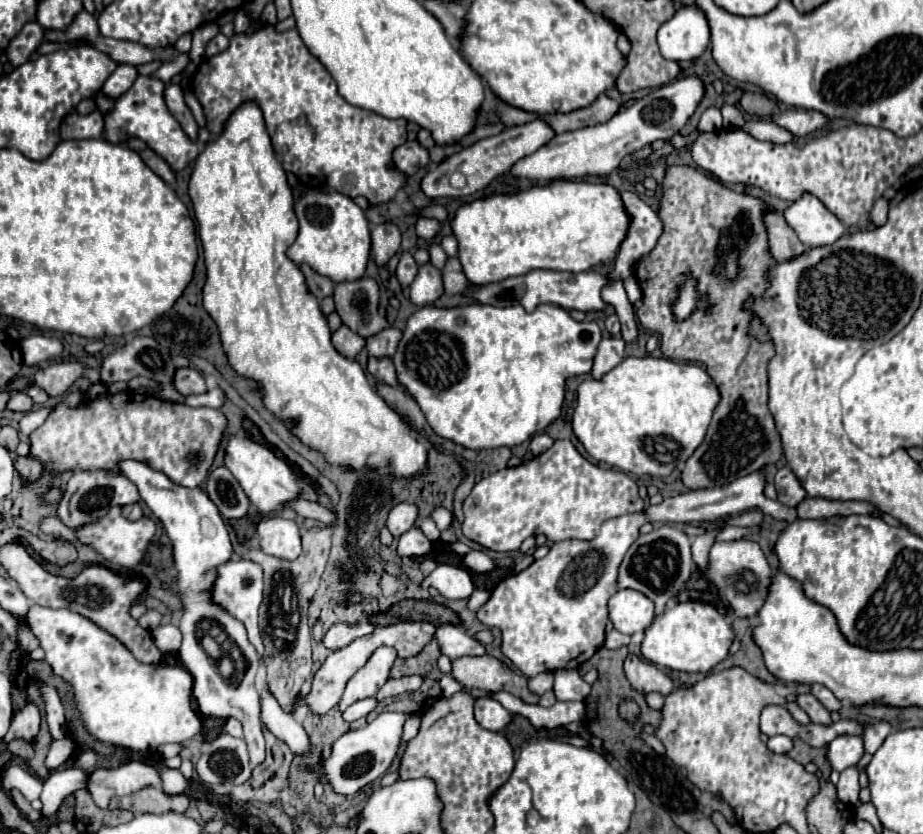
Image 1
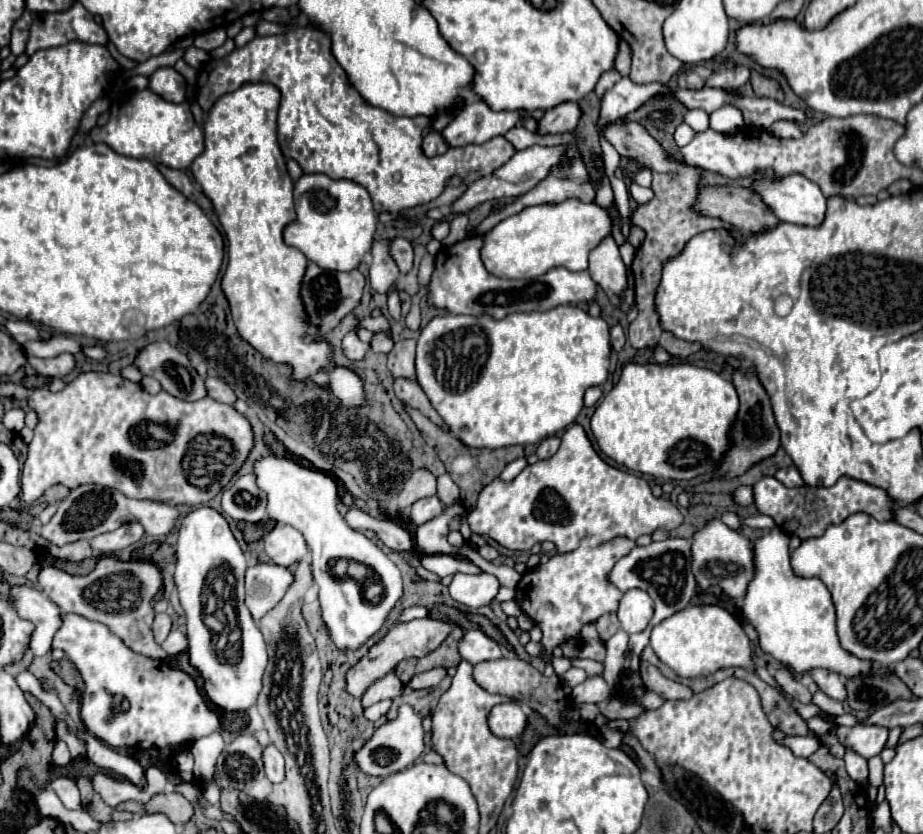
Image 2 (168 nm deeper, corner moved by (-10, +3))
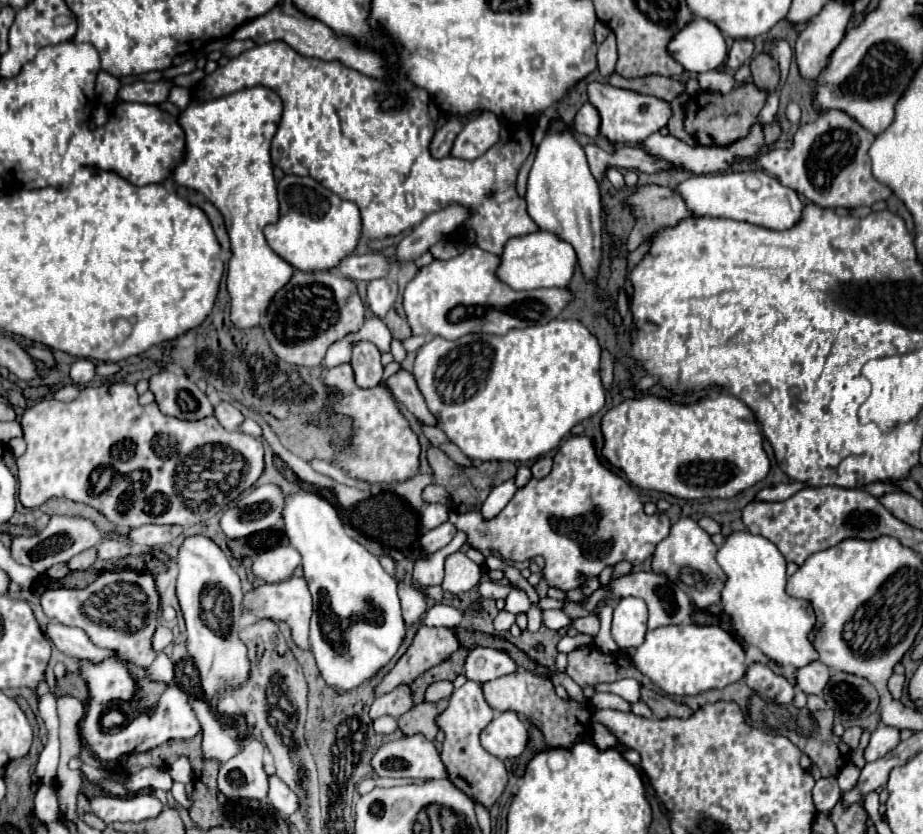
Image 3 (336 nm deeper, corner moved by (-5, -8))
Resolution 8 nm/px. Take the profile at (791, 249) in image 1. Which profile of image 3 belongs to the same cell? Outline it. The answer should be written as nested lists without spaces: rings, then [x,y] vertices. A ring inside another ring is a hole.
[[[646,185],[638,189],[626,203],[634,207],[636,225],[626,241],[626,249],[634,251],[648,235],[658,229],[674,227],[684,219],[696,217],[682,195],[670,187],[660,185]]]

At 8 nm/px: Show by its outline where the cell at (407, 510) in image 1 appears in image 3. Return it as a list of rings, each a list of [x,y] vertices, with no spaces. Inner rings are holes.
[[[426,505],[422,515],[420,515],[420,523],[422,523],[422,531],[434,529],[438,525],[442,525],[448,519],[448,509],[444,505]]]

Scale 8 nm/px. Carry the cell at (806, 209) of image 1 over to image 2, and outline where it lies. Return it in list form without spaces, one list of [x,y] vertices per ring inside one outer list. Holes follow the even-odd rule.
[[[789,174],[783,178],[759,176],[749,184],[747,190],[757,194],[761,198],[761,202],[767,204],[767,208],[771,208],[773,214],[783,222],[791,222],[791,224],[799,224],[799,226],[819,226],[823,222],[825,196],[819,190],[819,186],[811,180],[807,180],[803,174]]]

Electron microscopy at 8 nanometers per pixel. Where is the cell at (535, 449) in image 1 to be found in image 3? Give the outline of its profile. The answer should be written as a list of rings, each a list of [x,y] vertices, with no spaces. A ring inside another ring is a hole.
[[[546,455],[546,457],[540,457],[540,459],[536,459],[534,463],[532,463],[532,477],[536,477],[536,479],[542,479],[542,477],[546,477],[548,473],[550,473],[550,469],[552,469],[552,457],[550,455]]]

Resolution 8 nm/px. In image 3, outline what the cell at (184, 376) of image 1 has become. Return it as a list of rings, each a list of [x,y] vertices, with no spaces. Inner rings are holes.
[[[220,401],[214,405],[214,417],[220,421],[222,427],[236,431],[240,427],[240,423],[244,421],[244,415],[228,401]]]

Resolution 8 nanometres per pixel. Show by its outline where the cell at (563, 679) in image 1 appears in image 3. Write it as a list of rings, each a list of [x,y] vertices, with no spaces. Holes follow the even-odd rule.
[[[594,693],[590,697],[590,707],[592,709],[618,709],[618,711],[630,711],[630,703],[624,701],[618,695],[612,693]]]

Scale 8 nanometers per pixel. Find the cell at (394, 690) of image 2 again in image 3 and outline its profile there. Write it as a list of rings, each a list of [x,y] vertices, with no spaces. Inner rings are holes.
[[[400,685],[394,691],[380,695],[374,699],[372,707],[370,707],[370,717],[382,717],[382,715],[392,715],[398,717],[402,713],[406,713],[412,707],[412,693],[408,685]]]

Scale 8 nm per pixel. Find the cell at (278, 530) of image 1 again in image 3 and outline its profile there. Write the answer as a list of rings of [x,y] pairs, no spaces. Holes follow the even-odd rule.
[[[278,545],[256,557],[252,565],[252,573],[266,583],[286,581],[300,565],[300,559],[302,559],[300,553],[292,545]]]

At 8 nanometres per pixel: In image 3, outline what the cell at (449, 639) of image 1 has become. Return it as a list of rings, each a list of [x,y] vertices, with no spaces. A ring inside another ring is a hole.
[[[474,647],[468,651],[466,663],[466,677],[478,683],[486,683],[492,681],[500,675],[506,673],[514,673],[516,671],[516,663],[498,649],[488,649],[488,647]]]

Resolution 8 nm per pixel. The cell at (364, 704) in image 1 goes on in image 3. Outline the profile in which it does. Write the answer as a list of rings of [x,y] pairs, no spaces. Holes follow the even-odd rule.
[[[378,717],[374,719],[374,731],[380,733],[380,735],[386,735],[386,733],[392,733],[396,729],[396,719],[394,717]]]

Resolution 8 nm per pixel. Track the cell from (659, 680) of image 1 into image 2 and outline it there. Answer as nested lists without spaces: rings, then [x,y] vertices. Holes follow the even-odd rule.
[[[641,662],[639,674],[641,674],[641,680],[643,680],[645,688],[651,690],[651,692],[655,692],[655,694],[659,694],[663,700],[687,700],[687,698],[693,696],[693,690],[691,688],[665,678],[649,662]]]

